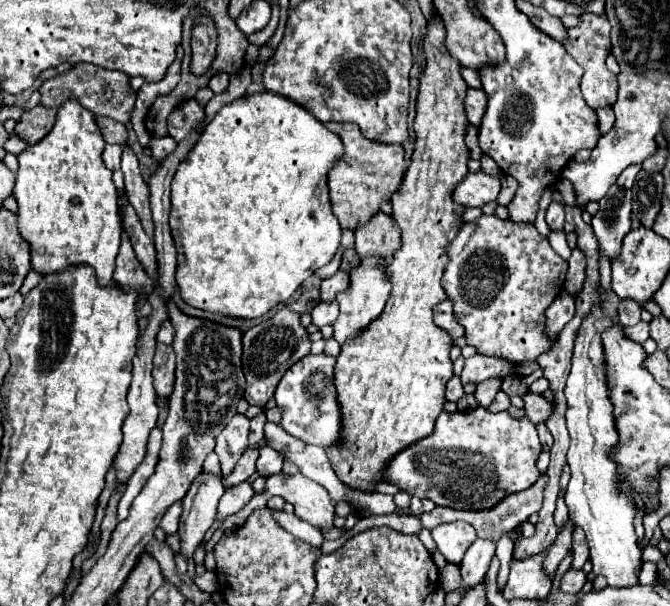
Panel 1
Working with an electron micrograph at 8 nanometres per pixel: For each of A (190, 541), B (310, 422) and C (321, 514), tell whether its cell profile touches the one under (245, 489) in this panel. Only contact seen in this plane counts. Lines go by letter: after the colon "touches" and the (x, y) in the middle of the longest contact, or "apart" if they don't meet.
A: touches (217, 503)
B: apart
C: touches (240, 509)

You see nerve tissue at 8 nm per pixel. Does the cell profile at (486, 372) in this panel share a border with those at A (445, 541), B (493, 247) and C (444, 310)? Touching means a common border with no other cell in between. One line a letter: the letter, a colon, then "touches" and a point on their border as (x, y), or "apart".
A: apart
B: touches (498, 357)
C: apart

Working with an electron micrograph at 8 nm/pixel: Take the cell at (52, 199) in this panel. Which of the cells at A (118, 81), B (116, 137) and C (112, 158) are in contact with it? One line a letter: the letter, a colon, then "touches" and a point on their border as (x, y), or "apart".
A: touches (80, 103)
B: touches (100, 130)
C: touches (103, 161)

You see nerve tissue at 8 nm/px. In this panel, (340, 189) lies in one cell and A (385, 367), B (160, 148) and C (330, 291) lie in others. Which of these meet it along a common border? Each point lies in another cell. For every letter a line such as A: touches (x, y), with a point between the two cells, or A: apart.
A: touches (401, 183)
B: apart
C: apart

